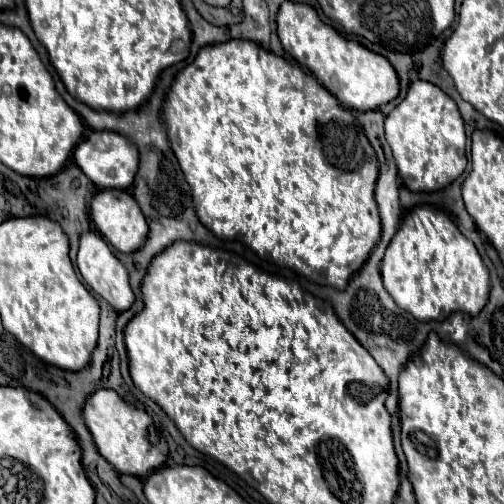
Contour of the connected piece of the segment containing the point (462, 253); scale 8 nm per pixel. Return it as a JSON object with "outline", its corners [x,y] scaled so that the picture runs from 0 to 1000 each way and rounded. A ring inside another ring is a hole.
{"outline":[[[833,407],[817,411],[758,514],[758,554],[774,589],[833,637],[881,637],[893,621],[952,621],[972,581],[968,534],[940,482],[929,478],[889,423]]]}

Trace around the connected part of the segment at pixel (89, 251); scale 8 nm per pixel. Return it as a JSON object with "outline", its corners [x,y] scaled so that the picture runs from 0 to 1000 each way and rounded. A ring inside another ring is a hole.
{"outline":[[[175,458],[159,470],[159,494],[155,494],[155,534],[167,550],[167,558],[210,597],[218,597],[218,605],[226,605],[226,613],[234,617],[250,617],[262,597],[266,597],[266,581],[258,573],[254,562],[254,538],[250,530],[226,510],[226,502],[218,498],[214,482],[190,462],[190,458]]]}

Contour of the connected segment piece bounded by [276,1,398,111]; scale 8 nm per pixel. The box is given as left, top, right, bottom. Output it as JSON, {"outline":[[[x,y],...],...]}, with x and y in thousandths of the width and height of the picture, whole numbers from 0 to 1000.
{"outline":[[[563,2],[552,22],[548,46],[563,101],[575,105],[627,157],[635,157],[639,169],[687,216],[734,220],[790,192],[790,153],[774,121],[750,105],[730,101],[706,81],[683,77],[667,58],[659,58],[631,34],[623,14],[583,2]]]}

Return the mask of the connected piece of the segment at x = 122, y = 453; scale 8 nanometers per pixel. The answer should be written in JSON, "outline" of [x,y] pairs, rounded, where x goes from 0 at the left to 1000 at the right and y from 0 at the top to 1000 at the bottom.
{"outline":[[[194,772],[183,780],[163,812],[163,831],[183,859],[198,903],[230,927],[230,935],[270,946],[290,946],[298,935],[325,923],[333,907],[333,879],[294,819],[254,804],[222,772]]]}

